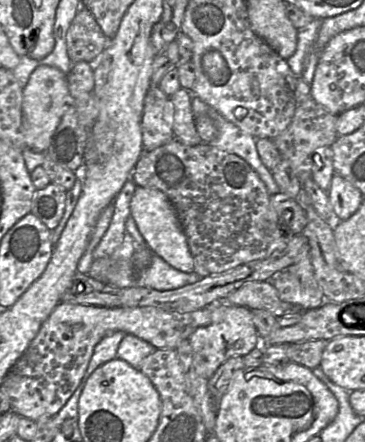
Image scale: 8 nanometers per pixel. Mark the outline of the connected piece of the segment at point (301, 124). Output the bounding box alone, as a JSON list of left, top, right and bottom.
[273,98,337,181]

